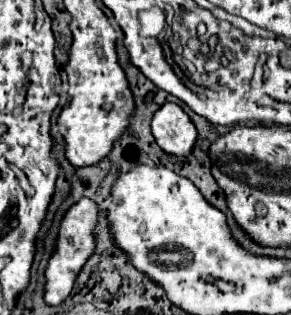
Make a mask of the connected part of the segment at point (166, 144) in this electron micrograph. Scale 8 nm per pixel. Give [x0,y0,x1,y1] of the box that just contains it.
[152,104,196,156]

